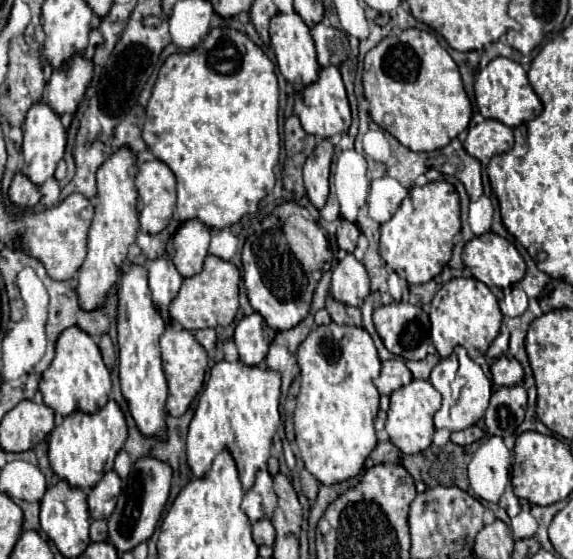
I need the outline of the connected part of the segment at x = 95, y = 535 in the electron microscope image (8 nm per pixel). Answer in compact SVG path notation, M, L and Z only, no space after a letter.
M91 520L91 540L99 542L107 538L107 520Z

